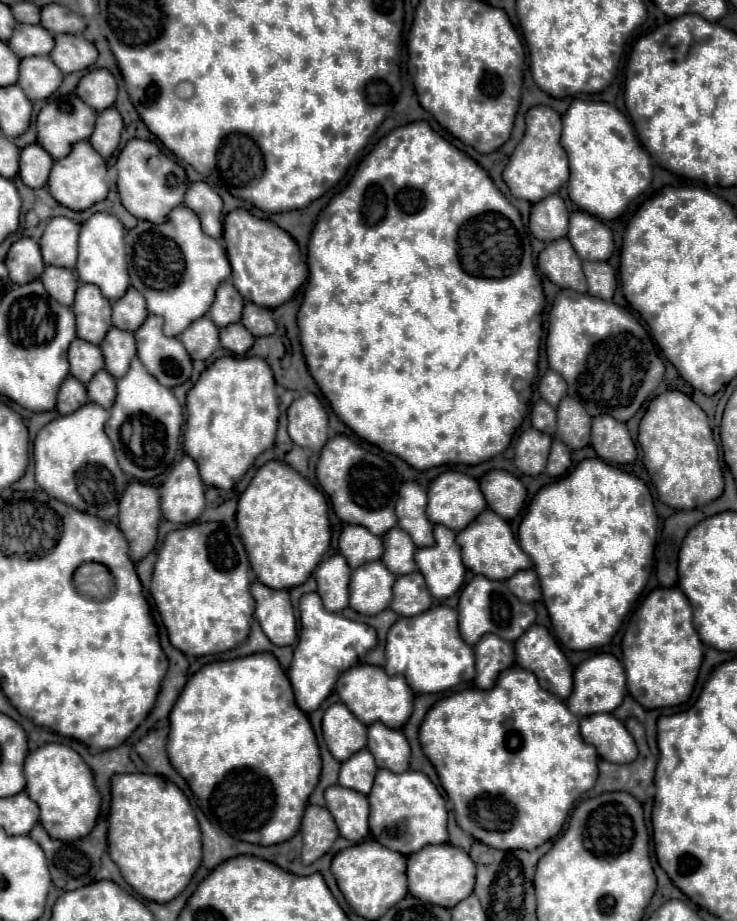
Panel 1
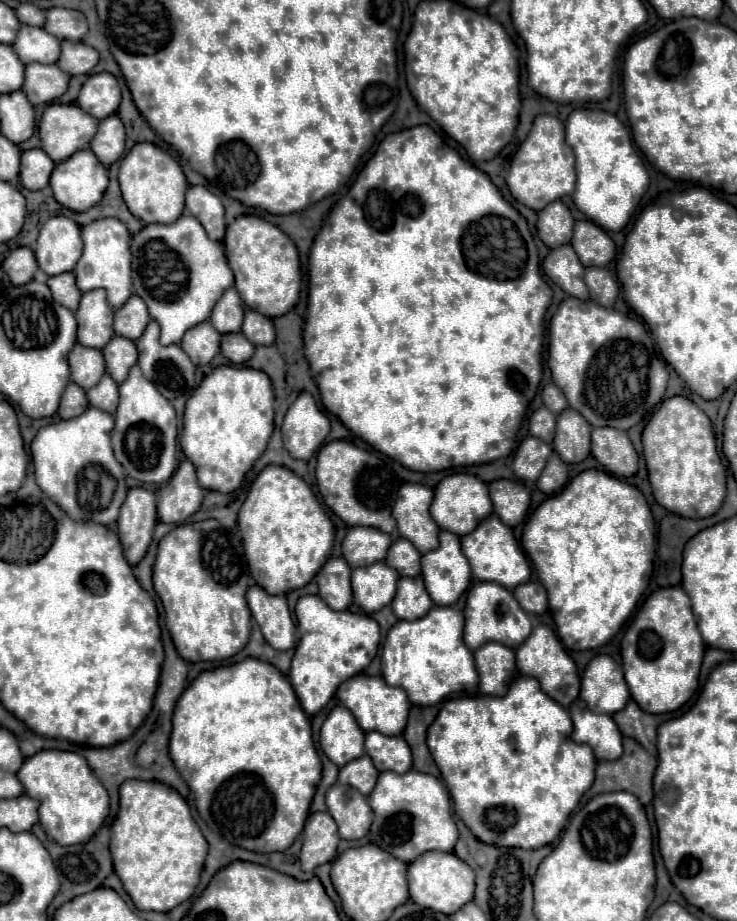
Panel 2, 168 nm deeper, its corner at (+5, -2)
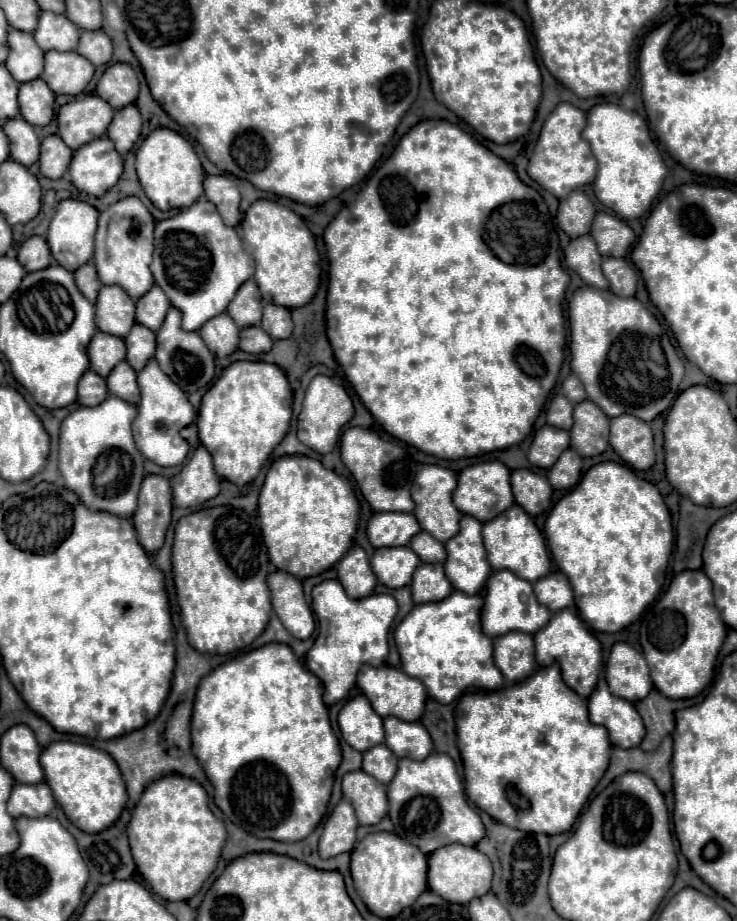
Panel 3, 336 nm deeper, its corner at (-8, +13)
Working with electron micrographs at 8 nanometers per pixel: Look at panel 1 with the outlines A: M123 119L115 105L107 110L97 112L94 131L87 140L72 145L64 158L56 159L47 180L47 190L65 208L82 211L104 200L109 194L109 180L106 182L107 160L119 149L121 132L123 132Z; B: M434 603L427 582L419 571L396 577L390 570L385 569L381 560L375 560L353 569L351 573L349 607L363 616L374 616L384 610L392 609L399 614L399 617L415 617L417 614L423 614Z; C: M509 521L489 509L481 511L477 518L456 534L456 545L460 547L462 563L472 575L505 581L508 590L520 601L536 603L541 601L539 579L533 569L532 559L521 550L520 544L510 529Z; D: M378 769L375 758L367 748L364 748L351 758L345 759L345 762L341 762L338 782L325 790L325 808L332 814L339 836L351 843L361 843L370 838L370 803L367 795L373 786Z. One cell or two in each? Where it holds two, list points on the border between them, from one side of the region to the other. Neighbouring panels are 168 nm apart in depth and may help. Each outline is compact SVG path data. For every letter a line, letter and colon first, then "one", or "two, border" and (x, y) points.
A: two, border (88, 139), (91, 146), (106, 160)
B: two, border (396, 577), (392, 585), (392, 597), (388, 603), (389, 608)
C: two, border (532, 568), (517, 570), (505, 581)
D: two, border (336, 783), (351, 788), (366, 795)

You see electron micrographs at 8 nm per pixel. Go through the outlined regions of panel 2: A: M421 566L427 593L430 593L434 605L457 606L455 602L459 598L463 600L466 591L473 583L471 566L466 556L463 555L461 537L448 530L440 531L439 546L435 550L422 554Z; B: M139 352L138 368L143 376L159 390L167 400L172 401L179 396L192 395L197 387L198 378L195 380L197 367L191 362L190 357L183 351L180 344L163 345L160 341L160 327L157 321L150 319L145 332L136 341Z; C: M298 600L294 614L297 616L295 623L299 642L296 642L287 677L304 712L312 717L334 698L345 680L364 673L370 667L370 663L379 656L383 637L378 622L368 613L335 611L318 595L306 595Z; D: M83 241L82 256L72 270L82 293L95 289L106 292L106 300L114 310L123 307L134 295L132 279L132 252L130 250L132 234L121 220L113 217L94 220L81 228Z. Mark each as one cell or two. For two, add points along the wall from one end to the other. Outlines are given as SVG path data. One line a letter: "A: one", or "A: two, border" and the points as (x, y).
A: one
B: one
C: one
D: one

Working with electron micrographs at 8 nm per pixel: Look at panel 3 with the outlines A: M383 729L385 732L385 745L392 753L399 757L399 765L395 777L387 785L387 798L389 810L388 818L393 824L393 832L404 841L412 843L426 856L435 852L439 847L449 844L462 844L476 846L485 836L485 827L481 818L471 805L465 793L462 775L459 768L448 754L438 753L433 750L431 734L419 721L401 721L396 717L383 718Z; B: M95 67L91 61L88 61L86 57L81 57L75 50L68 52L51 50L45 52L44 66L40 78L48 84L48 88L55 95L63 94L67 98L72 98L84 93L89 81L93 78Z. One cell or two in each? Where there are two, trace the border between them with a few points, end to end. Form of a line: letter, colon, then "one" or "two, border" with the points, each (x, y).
A: two, border (433, 751), (421, 760), (413, 760), (406, 757), (399, 758)
B: one

